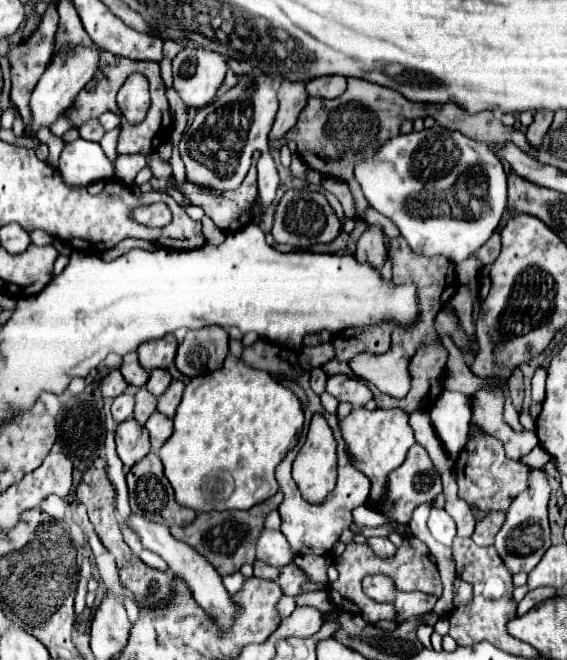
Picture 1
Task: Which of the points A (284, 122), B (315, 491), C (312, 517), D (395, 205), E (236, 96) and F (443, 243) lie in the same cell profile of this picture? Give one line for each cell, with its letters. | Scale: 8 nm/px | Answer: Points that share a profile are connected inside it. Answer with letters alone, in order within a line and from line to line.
A
B
C
D F
E

